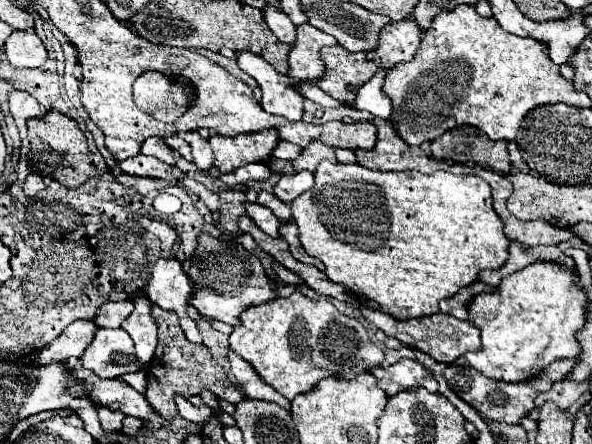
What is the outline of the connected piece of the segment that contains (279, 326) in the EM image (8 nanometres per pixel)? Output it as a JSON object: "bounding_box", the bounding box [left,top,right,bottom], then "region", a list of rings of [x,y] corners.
{"bounding_box":[230,290,384,400],"region":[[[298,290],[292,292],[288,298],[278,298],[248,308],[240,316],[240,320],[242,324],[236,326],[230,334],[230,348],[238,356],[248,360],[254,366],[254,370],[262,376],[262,380],[266,380],[272,388],[276,388],[286,400],[310,392],[310,388],[314,388],[314,384],[318,384],[326,376],[340,374],[344,378],[354,378],[358,372],[372,370],[384,360],[384,352],[370,342],[366,328],[358,320],[340,314],[326,298],[306,298]]]}

